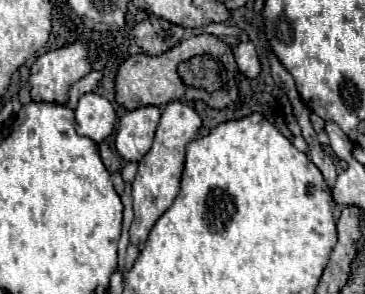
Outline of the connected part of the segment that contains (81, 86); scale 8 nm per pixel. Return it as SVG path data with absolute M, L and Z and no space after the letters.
M90 72L88 76L84 76L82 80L78 80L76 84L72 84L72 88L70 88L70 100L68 100L68 108L76 108L76 102L78 102L78 98L80 96L84 96L86 92L92 92L92 90L96 90L96 86L98 86L98 82L102 80L102 72Z

